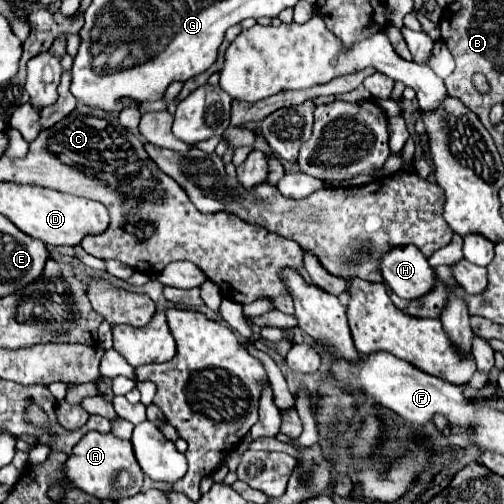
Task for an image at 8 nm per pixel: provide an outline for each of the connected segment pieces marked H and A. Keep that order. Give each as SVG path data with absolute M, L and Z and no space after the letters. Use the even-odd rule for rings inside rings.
M415 245L395 247L385 253L385 257L381 259L381 271L385 283L401 299L413 301L433 291L435 271Z
M89 431L71 451L71 455L65 461L63 467L63 483L69 483L77 489L81 489L87 495L93 495L97 499L123 499L123 497L131 497L137 495L141 491L143 485L143 471L133 455L133 445L127 439L119 439L113 433L97 433L97 431ZM119 471L127 471L131 475L131 485L127 489L117 489L115 487L115 477L119 475Z

